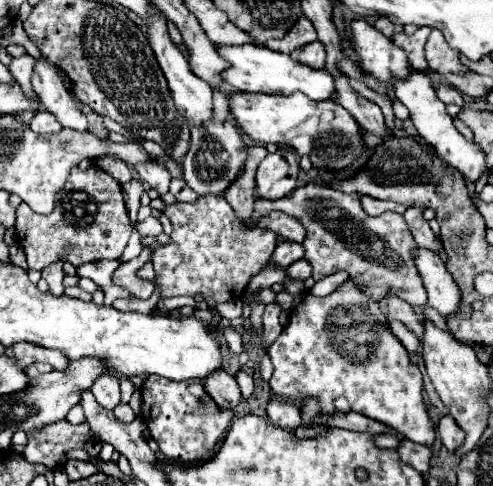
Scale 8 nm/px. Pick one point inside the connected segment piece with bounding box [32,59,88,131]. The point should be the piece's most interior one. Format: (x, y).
(46, 80)

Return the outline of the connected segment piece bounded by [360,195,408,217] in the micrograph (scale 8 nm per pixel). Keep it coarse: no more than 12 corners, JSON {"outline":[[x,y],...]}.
{"outline":[[362,195],[362,207],[376,217],[386,211],[404,213],[408,207]]}

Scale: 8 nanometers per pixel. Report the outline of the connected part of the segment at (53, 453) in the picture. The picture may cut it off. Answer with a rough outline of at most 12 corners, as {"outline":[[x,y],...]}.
{"outline":[[52,423],[28,435],[24,457],[64,467],[84,447],[88,423]]}

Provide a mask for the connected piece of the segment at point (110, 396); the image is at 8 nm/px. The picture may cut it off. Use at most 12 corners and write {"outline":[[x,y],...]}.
{"outline":[[102,375],[92,385],[96,401],[104,409],[120,403],[116,377]]}

